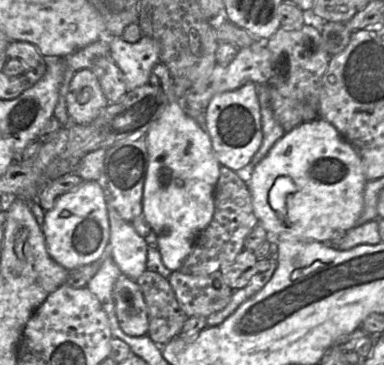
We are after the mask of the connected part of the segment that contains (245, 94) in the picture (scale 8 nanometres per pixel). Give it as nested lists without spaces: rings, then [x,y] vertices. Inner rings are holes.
[[[247,82],[236,90],[214,95],[205,112],[204,128],[210,136],[214,154],[222,166],[233,171],[246,167],[263,139],[257,85]]]

